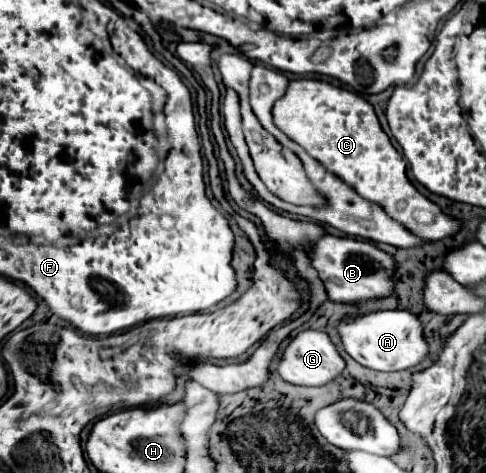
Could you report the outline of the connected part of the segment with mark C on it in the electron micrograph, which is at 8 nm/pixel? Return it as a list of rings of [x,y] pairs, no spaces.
[[[294,79],[284,97],[274,103],[274,123],[296,143],[300,143],[328,171],[352,185],[358,195],[380,203],[384,211],[408,227],[412,233],[438,241],[452,237],[462,229],[462,223],[444,213],[436,203],[424,197],[406,177],[404,155],[392,145],[382,131],[374,107],[354,91],[336,87],[320,79]]]

